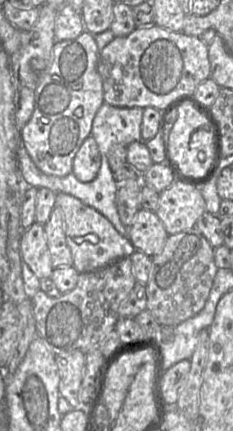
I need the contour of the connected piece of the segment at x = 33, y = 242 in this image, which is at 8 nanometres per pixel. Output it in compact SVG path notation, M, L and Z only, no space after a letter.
M34 223L24 230L20 240L20 253L25 263L38 279L49 279L54 270L42 224Z

